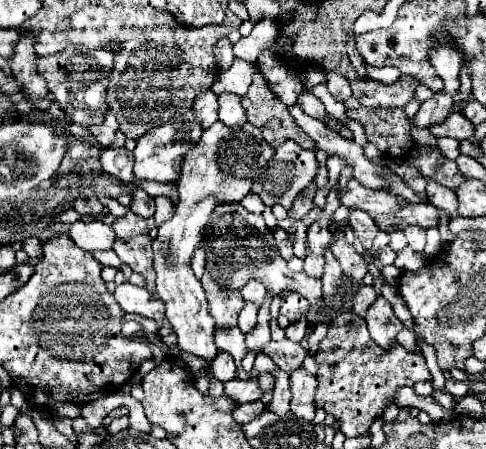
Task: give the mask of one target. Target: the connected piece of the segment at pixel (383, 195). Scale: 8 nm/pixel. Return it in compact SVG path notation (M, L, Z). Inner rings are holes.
M352 180L346 190L340 192L340 204L348 206L348 208L360 208L366 210L370 216L380 216L380 214L388 214L394 210L400 210L402 206L406 206L408 202L400 196L390 194L388 190L372 190L362 186L360 182Z

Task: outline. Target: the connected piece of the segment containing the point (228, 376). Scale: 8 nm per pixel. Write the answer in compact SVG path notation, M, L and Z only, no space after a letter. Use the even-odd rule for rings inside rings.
M218 352L216 360L212 362L210 366L210 372L216 376L216 380L220 382L228 382L228 380L234 380L236 378L236 364L234 364L234 358L226 352Z

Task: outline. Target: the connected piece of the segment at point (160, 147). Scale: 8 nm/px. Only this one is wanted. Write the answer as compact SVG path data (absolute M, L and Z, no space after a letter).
M192 110L174 116L168 124L150 130L138 138L134 148L134 178L136 180L154 180L154 182L174 182L180 176L180 162L190 150L190 146L202 136L202 128L196 122Z

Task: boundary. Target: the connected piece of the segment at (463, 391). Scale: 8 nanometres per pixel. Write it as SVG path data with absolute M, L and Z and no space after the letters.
M450 378L450 380L446 382L446 386L444 386L444 392L450 394L450 396L454 396L456 400L458 400L458 398L464 398L464 396L470 392L470 382L468 382L468 380L458 382L458 380Z

